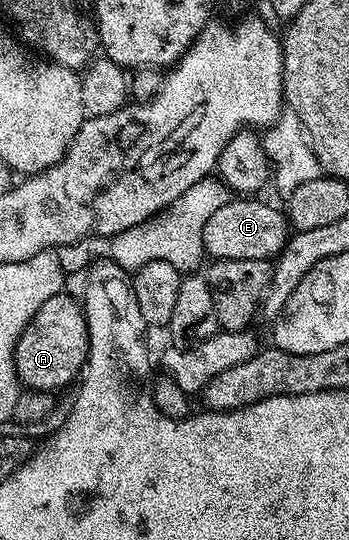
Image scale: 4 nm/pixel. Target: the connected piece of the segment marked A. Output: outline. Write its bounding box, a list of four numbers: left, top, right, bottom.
[16,292,91,392]

